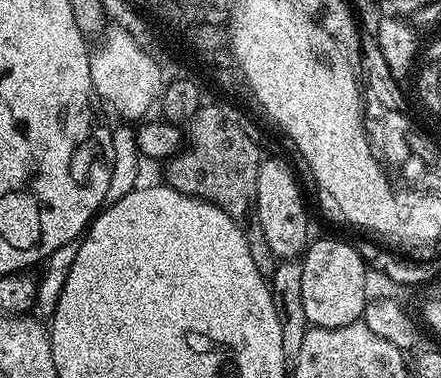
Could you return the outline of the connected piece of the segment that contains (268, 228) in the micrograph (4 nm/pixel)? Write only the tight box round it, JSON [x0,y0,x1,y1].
[254,158,310,261]

